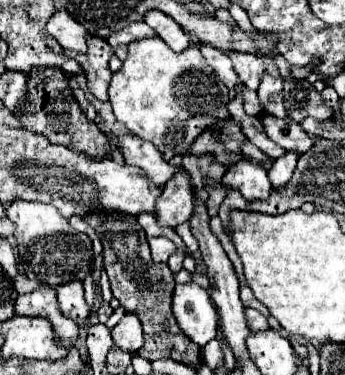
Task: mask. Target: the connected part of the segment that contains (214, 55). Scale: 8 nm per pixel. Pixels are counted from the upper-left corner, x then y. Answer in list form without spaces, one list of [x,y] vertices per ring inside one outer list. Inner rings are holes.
[[[201,44],[199,50],[205,54],[209,66],[213,66],[213,70],[215,70],[217,76],[219,76],[219,80],[221,80],[229,90],[233,90],[233,86],[239,82],[239,78],[237,78],[237,72],[233,70],[233,64],[231,64],[229,56],[227,56],[225,52],[209,46],[209,44]]]

